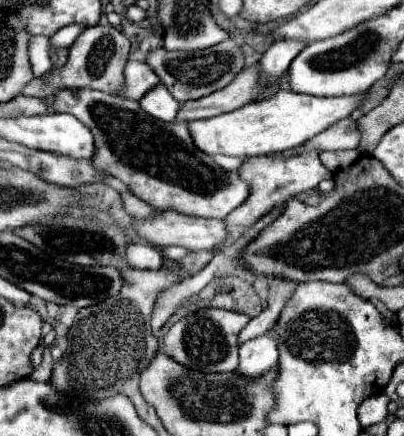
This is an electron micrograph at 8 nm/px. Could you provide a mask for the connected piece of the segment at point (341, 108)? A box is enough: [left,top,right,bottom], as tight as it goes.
[189,89,365,157]

